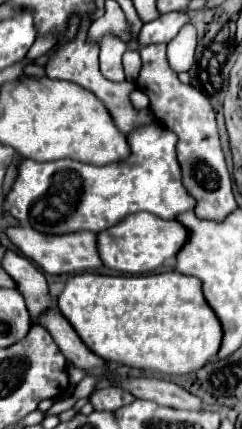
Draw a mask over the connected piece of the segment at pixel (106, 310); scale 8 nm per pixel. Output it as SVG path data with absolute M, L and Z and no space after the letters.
M180 272L152 276L76 274L58 296L58 308L82 342L102 360L166 376L204 368L218 354L224 336L220 320L204 298L200 280Z

